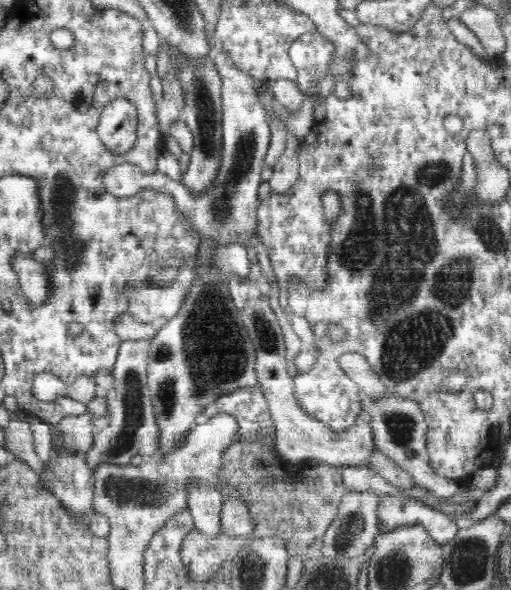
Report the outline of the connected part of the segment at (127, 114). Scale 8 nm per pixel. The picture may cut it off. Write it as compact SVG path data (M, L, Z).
M117 98L104 107L96 130L107 150L115 156L122 156L132 149L136 142L137 122L137 109L130 107L125 98Z

